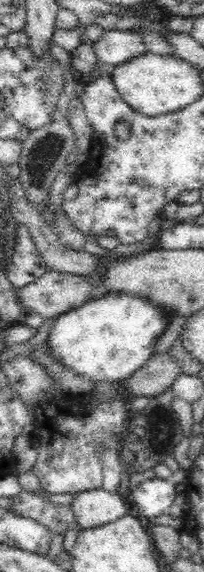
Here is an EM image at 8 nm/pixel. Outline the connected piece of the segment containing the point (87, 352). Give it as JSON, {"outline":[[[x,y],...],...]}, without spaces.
{"outline":[[[106,293],[56,317],[46,344],[60,364],[93,384],[120,383],[156,352],[160,334],[171,321],[163,308],[140,296]]]}

